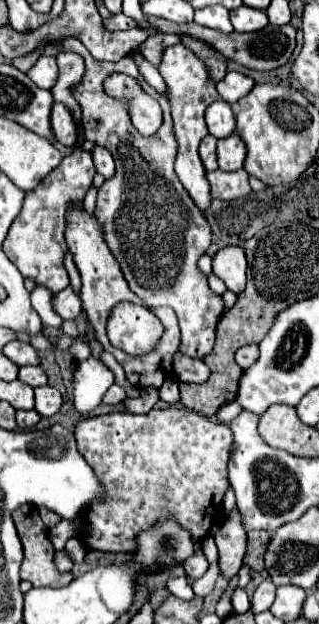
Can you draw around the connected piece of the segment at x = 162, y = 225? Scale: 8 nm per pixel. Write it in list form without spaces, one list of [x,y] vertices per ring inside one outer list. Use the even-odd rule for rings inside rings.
[[[67,37],[60,46],[47,43],[43,54],[56,57],[63,49],[79,53],[87,65],[87,73],[75,89],[75,99],[83,109],[85,137],[109,149],[117,165],[117,173],[101,185],[95,207],[95,215],[105,229],[105,241],[115,253],[131,291],[139,295],[147,307],[171,307],[175,311],[181,329],[179,351],[187,357],[201,359],[213,349],[215,327],[225,309],[223,299],[209,289],[207,277],[197,269],[197,259],[211,243],[211,229],[173,171],[177,141],[169,103],[145,83],[131,55],[125,55],[119,63],[101,63],[93,59],[85,45],[75,37]],[[113,71],[123,71],[139,79],[143,89],[161,101],[165,121],[153,137],[143,137],[133,127],[125,105],[103,91],[103,79]]]

